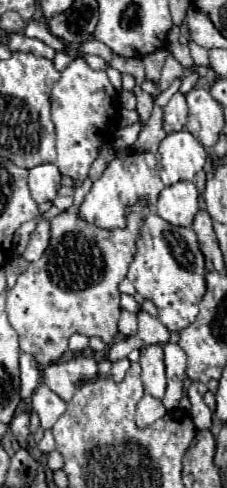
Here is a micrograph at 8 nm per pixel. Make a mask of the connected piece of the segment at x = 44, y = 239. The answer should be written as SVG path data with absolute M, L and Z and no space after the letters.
M41 220L35 228L35 232L31 234L31 240L27 244L27 250L25 250L25 258L29 262L35 262L43 256L45 248L49 246L49 238L51 238L51 228L49 228L49 220Z

